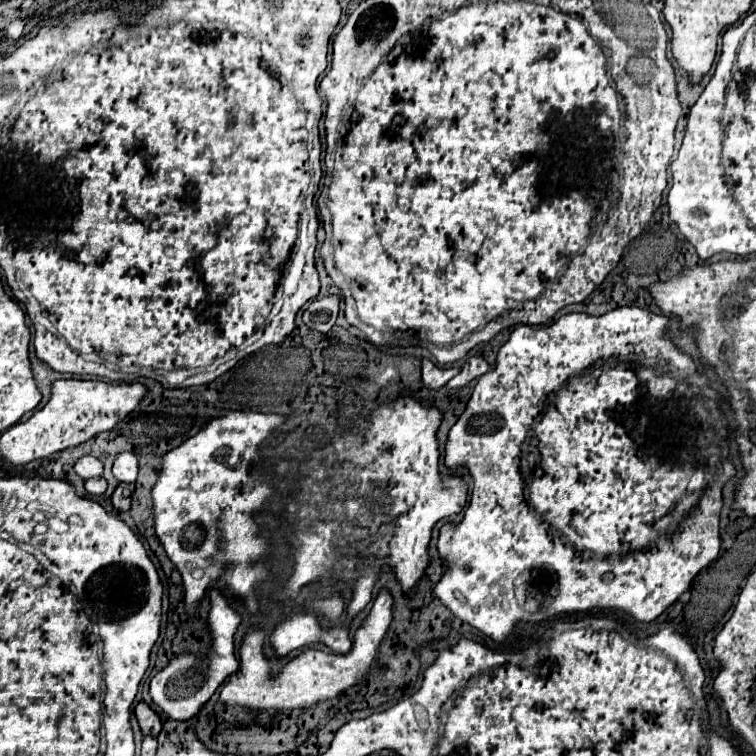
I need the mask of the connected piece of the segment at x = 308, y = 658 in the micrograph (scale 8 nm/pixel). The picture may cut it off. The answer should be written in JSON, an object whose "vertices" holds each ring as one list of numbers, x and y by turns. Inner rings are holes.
{"vertices":[[381,590,371,608,371,614,363,622,363,626,355,632,353,648,349,654,335,656,335,654,325,654,321,650,305,650,301,656,291,660,275,678,271,676,271,662,263,654,265,634,263,630,251,628,239,650,239,669,231,676,227,686,223,686,221,690,221,702,231,706,259,708,259,710,293,710,293,708,309,708,321,700,335,698,345,688,363,680,369,668,375,664,377,648,391,624,391,608,393,608,391,594,387,590]]}

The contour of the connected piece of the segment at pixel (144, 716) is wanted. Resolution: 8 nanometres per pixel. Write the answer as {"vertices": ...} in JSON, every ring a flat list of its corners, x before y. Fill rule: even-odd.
{"vertices":[[139,702,135,706,135,716,137,716,141,732,145,736,157,736,161,732,161,720,159,720,159,716,145,702]]}

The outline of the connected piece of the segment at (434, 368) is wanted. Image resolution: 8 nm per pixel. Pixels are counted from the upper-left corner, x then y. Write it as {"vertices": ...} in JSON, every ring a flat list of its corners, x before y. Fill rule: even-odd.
{"vertices":[[423,360,423,384,427,388,441,388,445,386,455,374,461,372,459,366,451,366,451,368,441,368,429,360]]}

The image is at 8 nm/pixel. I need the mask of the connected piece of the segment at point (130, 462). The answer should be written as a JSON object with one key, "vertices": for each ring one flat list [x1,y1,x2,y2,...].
{"vertices":[[121,452,115,458,113,474,119,482,135,482,137,478,137,458,133,452]]}

